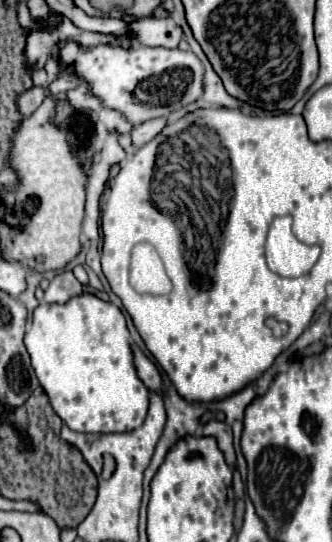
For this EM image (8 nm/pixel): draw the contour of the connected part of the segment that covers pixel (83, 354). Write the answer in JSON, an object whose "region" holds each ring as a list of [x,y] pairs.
{"region":[[[91,294],[73,296],[67,304],[39,304],[25,346],[53,410],[71,430],[131,432],[143,424],[149,390],[133,366],[127,322],[115,304]]]}

